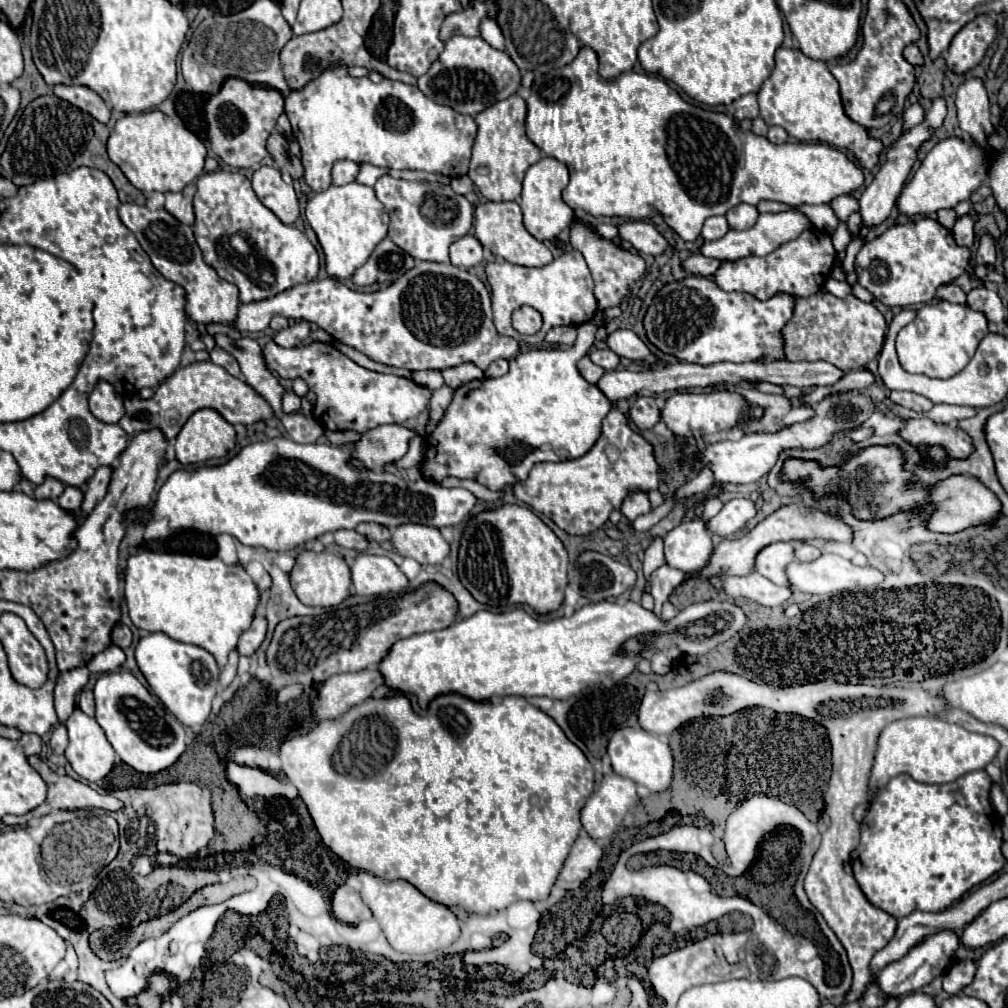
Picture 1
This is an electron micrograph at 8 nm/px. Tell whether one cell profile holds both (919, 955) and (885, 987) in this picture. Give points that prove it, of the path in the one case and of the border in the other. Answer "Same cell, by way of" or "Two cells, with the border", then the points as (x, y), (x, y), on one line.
Same cell, by way of (898, 968)

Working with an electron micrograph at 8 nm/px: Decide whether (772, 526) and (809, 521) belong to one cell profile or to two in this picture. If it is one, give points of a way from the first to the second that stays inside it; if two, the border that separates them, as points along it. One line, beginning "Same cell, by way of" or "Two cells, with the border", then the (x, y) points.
Same cell, by way of (792, 531)

